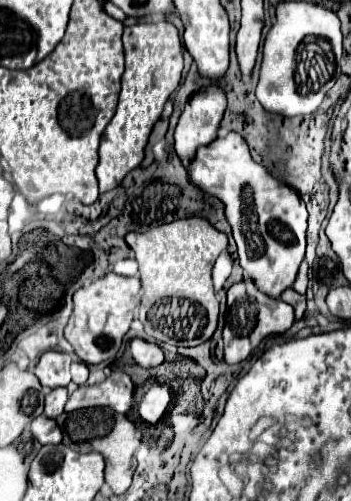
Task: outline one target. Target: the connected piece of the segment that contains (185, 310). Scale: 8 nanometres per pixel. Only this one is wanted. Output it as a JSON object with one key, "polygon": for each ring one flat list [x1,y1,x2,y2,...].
{"polygon":[[184,218,142,234,130,232,126,234,126,242,140,266,140,320,146,334,174,346,198,346,206,342,214,334,220,314,210,272,220,252,228,248,228,236,204,218]]}

